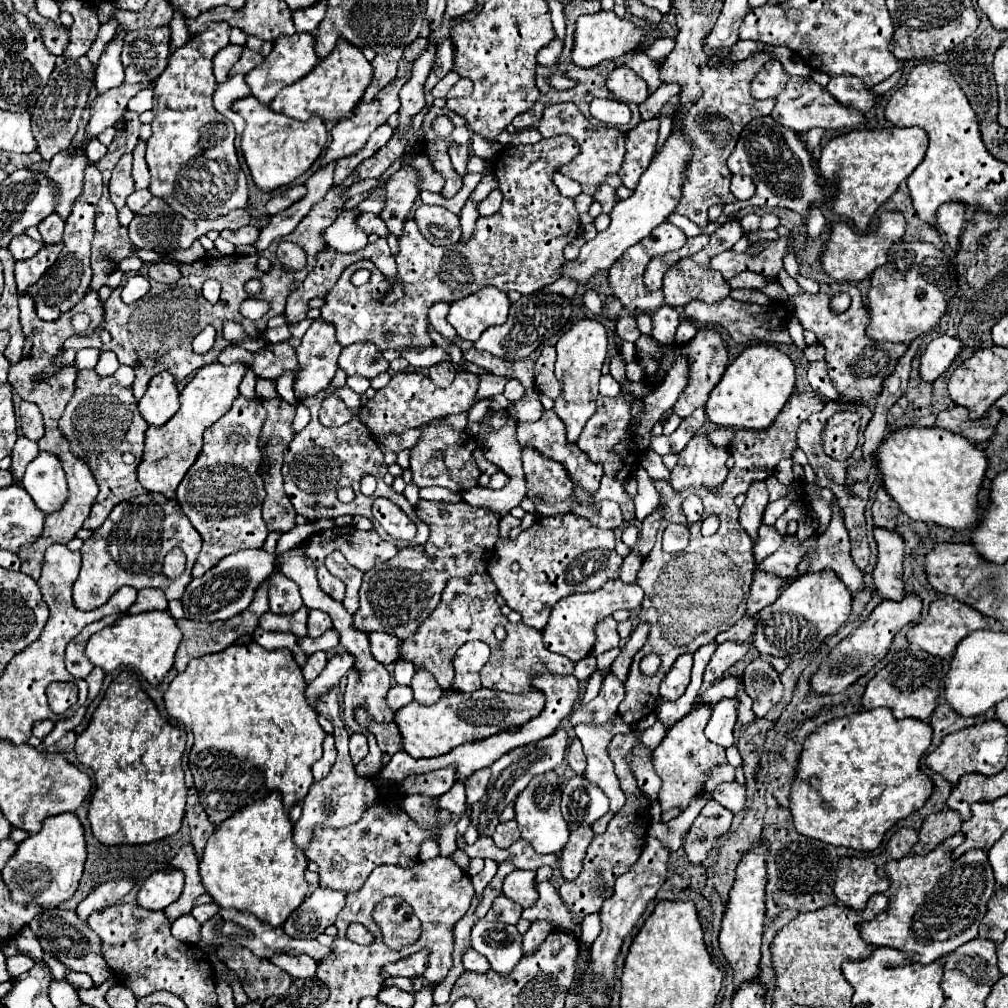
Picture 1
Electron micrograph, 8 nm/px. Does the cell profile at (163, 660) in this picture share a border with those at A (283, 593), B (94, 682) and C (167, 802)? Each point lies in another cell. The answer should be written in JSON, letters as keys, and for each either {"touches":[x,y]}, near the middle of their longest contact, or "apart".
{"A":"apart","B":{"touches":[100,668]},"C":{"touches":[129,668]}}

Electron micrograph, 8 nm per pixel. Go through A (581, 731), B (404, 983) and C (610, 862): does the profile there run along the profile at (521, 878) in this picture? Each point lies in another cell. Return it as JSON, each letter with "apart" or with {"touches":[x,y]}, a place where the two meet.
{"A":"apart","B":"apart","C":"apart"}

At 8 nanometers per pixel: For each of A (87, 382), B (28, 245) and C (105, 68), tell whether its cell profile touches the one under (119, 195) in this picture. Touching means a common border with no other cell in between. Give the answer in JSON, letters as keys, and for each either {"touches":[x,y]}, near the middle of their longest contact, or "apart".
{"A":"apart","B":"apart","C":"apart"}

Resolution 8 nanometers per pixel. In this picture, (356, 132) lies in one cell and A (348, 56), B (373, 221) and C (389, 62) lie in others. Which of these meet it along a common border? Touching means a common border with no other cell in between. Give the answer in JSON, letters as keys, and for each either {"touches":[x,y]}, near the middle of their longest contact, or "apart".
{"A":{"touches":[350,115]},"B":"apart","C":{"touches":[380,91]}}

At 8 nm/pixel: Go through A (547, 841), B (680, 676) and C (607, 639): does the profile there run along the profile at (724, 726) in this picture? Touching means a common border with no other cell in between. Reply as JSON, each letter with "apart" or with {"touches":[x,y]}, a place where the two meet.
{"A":"apart","B":"apart","C":"apart"}

